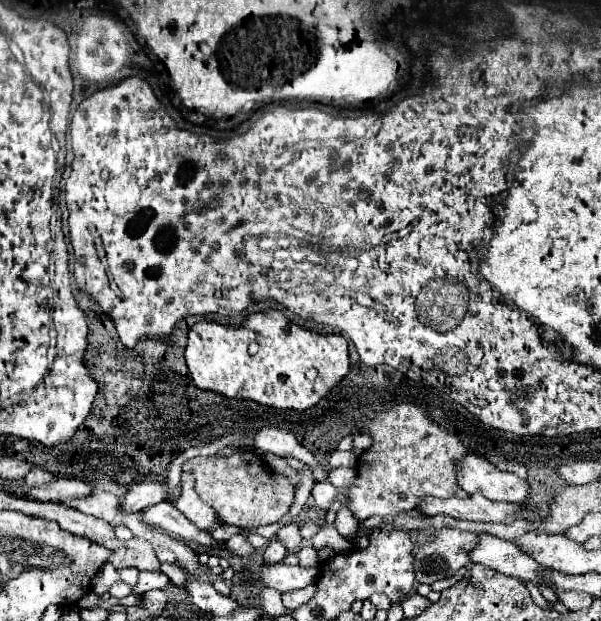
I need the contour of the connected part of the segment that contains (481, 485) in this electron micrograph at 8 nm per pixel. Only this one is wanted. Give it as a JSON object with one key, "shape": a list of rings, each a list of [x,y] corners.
{"shape":[[[467,452],[457,464],[457,482],[467,494],[479,492],[493,502],[529,502],[529,484],[517,474],[495,468],[483,456]]]}

